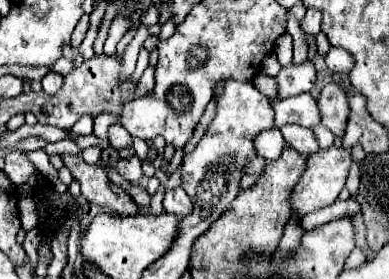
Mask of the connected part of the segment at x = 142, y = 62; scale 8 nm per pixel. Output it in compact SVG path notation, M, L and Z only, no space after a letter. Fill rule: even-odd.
M142 48L140 50L140 54L138 55L135 71L132 74L132 78L134 79L134 81L139 81L144 70L148 66L148 61L149 61L149 52L144 48Z

